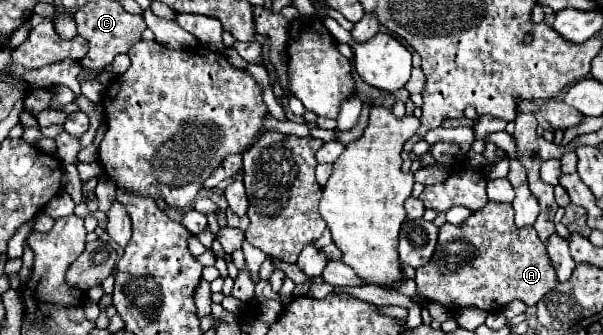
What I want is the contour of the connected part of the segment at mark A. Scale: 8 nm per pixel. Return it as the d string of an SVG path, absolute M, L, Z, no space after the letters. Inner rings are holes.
M487 202L481 212L473 212L465 222L443 224L431 262L417 268L417 290L449 310L475 306L495 312L513 300L535 306L557 286L557 276L535 228L517 228L513 216L511 204Z

